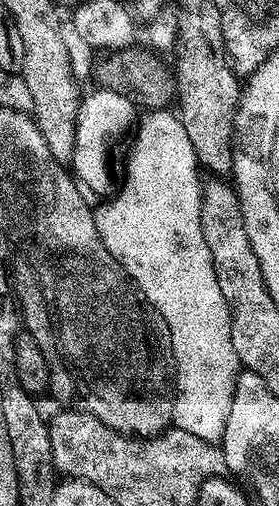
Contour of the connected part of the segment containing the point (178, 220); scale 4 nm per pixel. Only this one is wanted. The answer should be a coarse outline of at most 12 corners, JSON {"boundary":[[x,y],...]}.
{"boundary":[[141,113],[104,253],[168,326],[175,425],[219,443],[242,367],[194,144]]}

